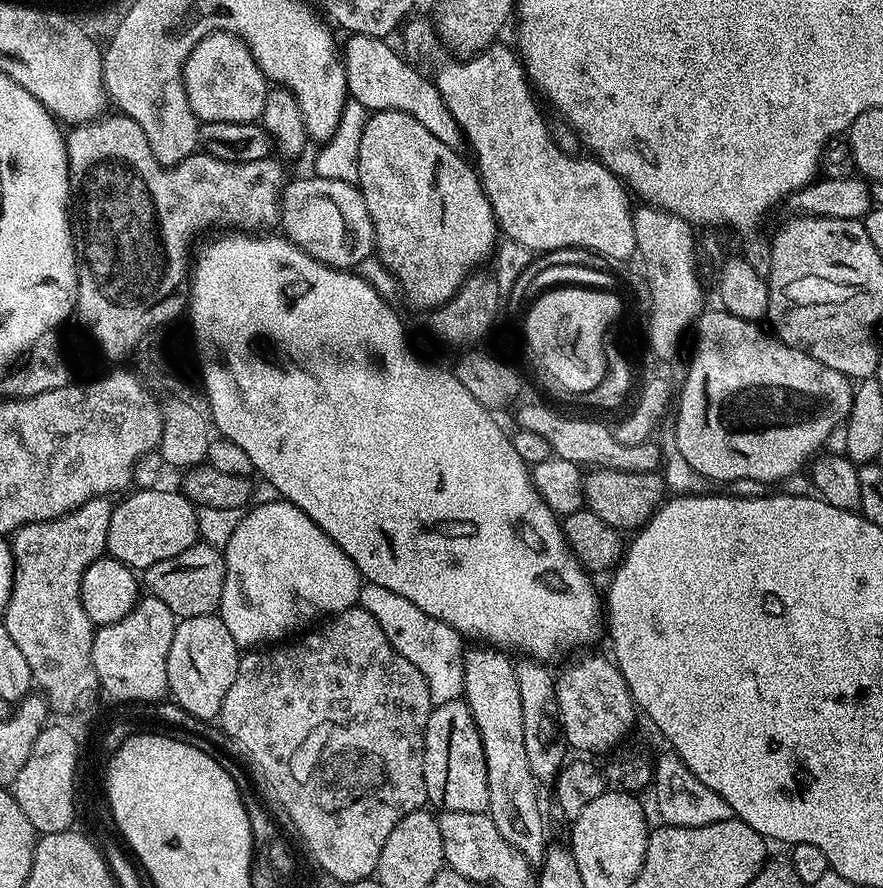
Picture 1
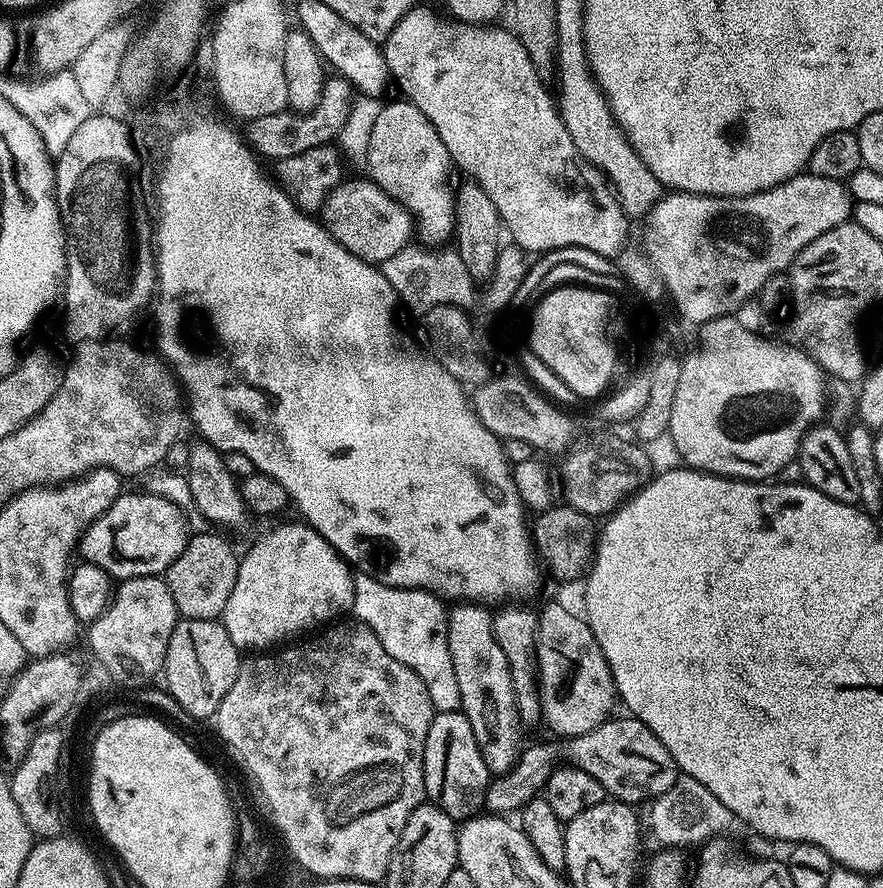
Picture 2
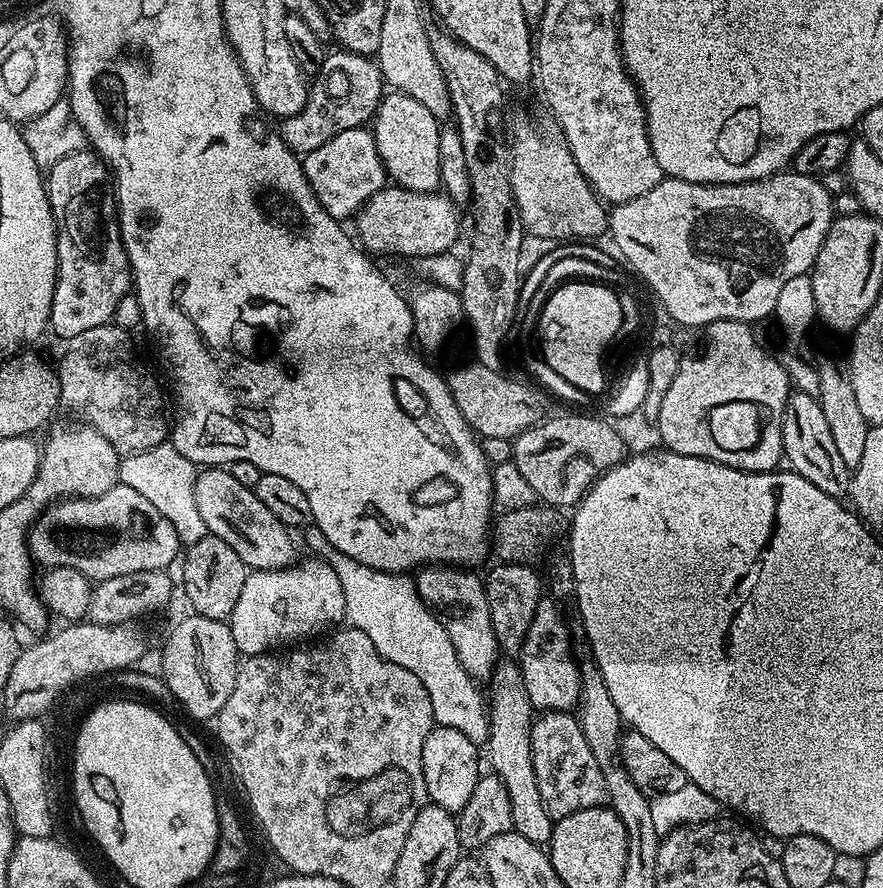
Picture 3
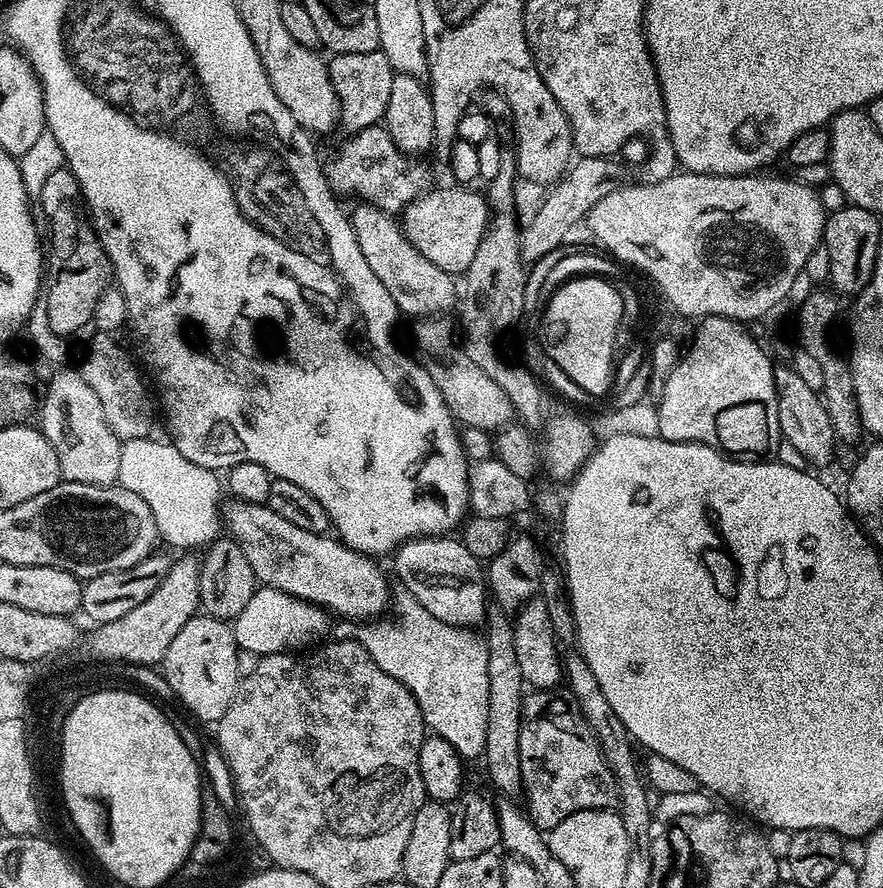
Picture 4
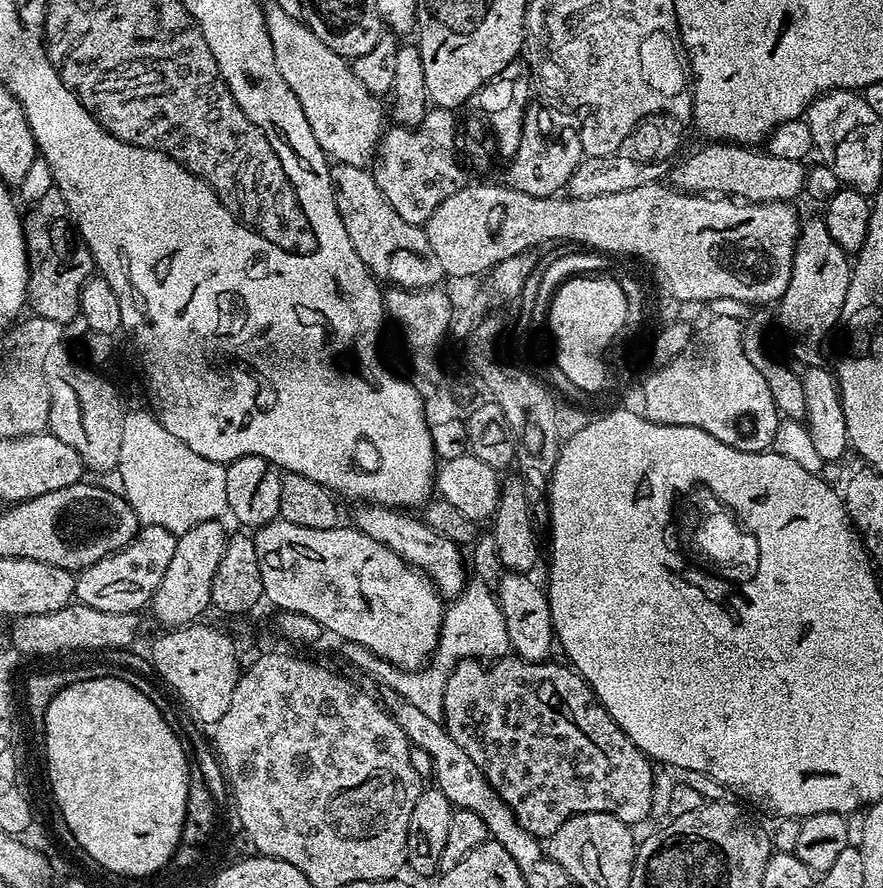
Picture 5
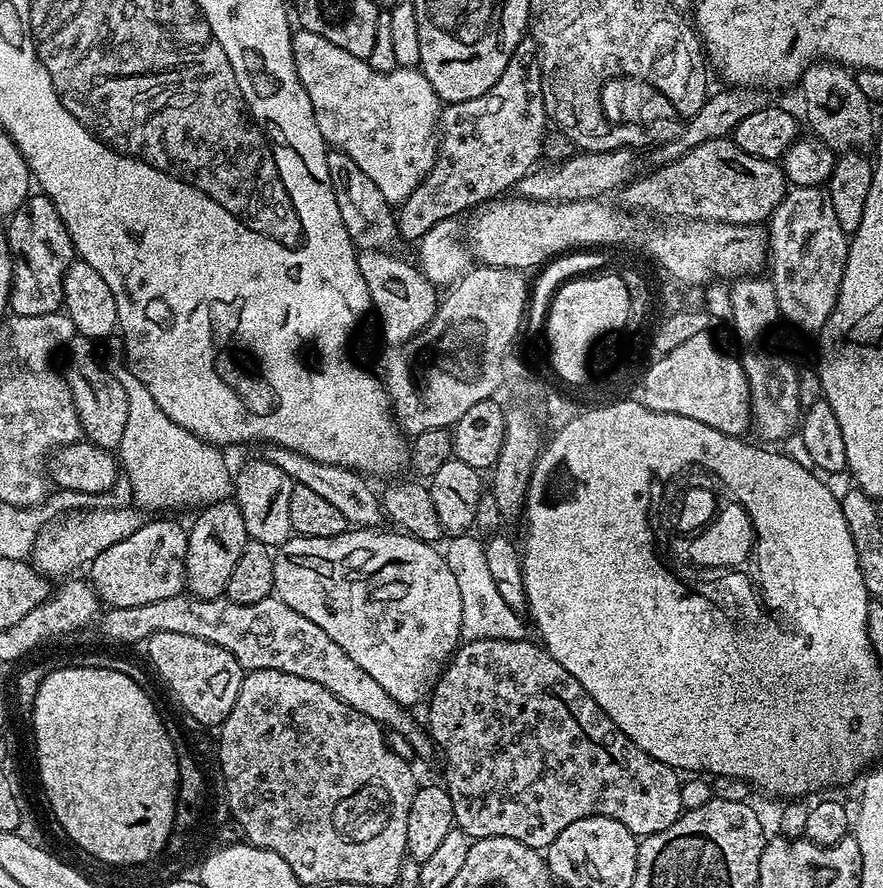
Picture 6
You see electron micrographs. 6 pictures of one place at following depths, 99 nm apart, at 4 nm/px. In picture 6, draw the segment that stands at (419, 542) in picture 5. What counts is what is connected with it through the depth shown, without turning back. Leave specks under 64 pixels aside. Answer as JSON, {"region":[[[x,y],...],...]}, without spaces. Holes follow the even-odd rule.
{"region":[[[268,444],[262,452],[262,458],[266,462],[274,462],[292,480],[293,484],[307,486],[309,490],[315,490],[321,498],[326,498],[336,509],[342,510],[349,525],[356,528],[375,529],[379,520],[382,520],[382,500],[368,489],[369,481],[361,473],[352,468],[343,468],[340,464],[327,464],[318,462],[314,458],[306,458],[306,454],[298,454],[289,448],[283,448],[277,444]]]}

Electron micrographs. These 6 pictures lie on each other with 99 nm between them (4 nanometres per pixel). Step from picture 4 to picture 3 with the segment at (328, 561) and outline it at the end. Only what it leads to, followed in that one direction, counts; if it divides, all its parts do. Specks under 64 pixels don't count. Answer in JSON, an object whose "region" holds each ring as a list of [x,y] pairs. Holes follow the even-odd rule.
{"region":[[[208,466],[197,471],[194,503],[198,506],[198,518],[202,518],[209,533],[222,538],[226,546],[232,547],[234,554],[242,558],[249,570],[275,572],[297,559],[290,529],[278,522],[270,510],[266,510],[253,489],[242,486],[242,482],[234,479],[234,474],[230,474],[227,467]]]}

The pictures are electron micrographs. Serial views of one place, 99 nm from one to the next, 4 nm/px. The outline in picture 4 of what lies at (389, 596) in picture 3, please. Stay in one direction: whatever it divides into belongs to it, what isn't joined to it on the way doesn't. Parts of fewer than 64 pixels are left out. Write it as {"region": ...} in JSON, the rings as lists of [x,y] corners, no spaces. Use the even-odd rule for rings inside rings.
{"region":[[[397,592],[390,604],[392,616],[385,615],[371,622],[341,619],[336,622],[340,624],[331,625],[331,635],[337,640],[356,640],[390,678],[398,678],[418,702],[429,733],[446,738],[465,761],[483,757],[490,710],[487,643],[473,629],[438,622],[438,618],[408,592]]]}

